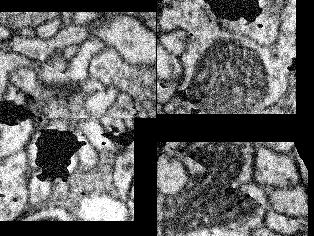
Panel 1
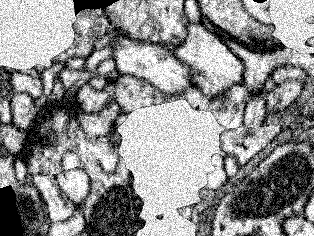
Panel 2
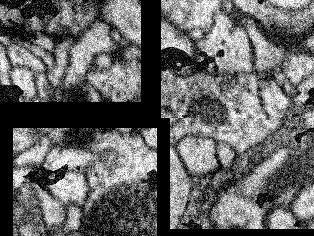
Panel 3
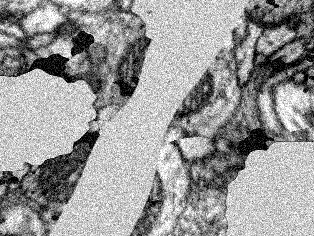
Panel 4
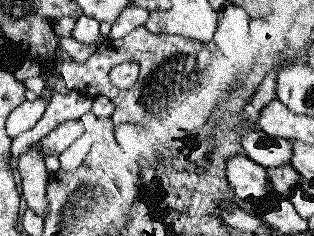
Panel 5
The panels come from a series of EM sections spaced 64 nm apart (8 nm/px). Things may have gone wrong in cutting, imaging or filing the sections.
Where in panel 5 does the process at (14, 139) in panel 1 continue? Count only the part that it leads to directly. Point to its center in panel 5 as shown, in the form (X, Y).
(190, 14)

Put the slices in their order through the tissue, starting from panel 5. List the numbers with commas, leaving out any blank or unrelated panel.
5, 4, 3, 2, 1

